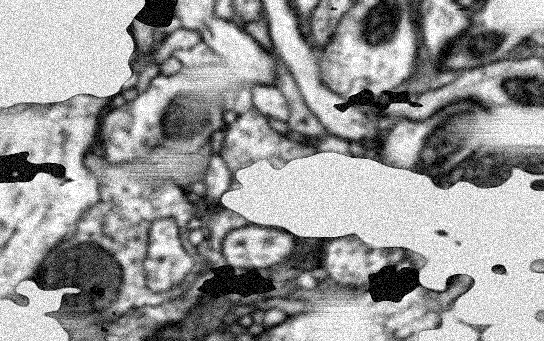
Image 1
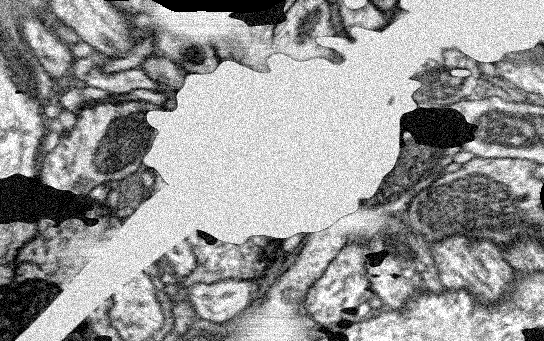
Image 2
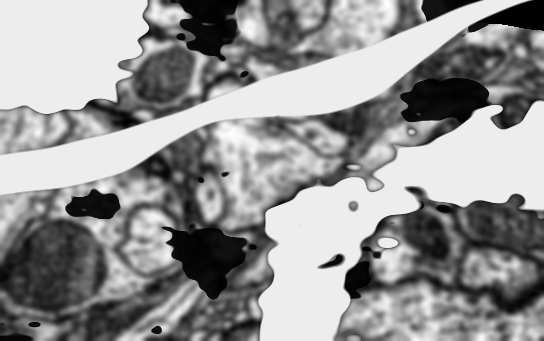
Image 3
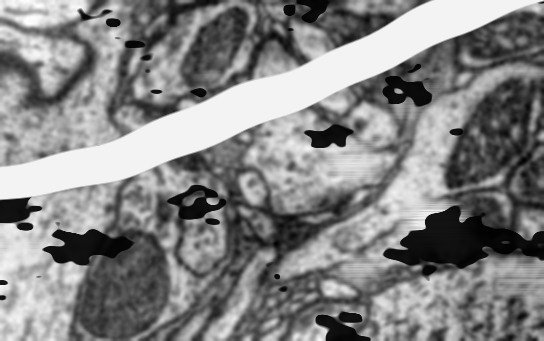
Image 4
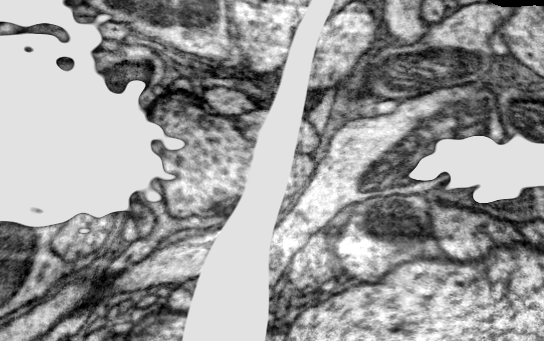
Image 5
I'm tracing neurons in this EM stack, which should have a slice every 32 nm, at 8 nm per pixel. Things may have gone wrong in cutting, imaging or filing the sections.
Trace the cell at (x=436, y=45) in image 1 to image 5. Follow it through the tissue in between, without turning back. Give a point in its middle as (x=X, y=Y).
(x=403, y=0)

